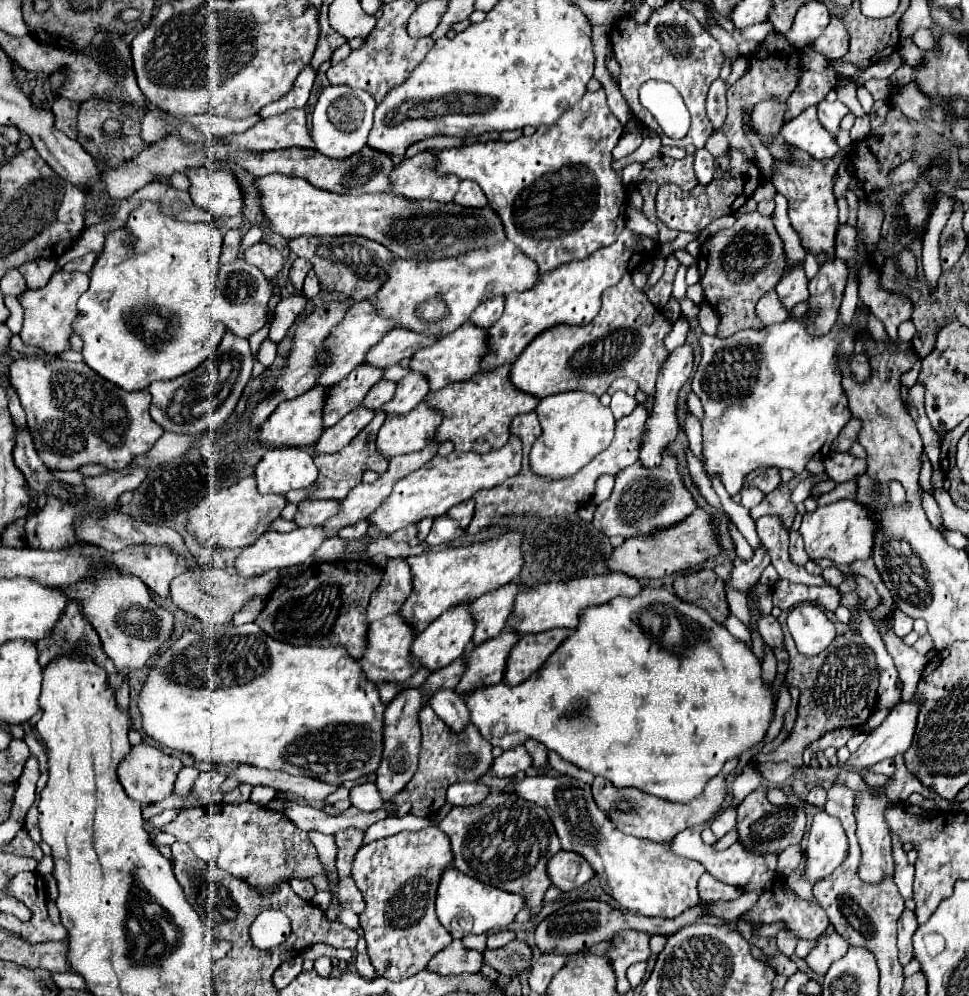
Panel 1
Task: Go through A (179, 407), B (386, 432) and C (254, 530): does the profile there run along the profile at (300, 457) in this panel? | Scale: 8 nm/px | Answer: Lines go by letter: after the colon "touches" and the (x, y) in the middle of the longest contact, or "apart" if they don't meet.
A: apart
B: apart
C: touches (262, 492)

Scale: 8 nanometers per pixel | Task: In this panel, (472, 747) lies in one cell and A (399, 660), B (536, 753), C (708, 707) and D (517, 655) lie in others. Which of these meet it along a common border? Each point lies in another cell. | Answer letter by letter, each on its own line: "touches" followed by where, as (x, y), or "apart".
A: apart
B: apart
C: touches (481, 735)
D: apart

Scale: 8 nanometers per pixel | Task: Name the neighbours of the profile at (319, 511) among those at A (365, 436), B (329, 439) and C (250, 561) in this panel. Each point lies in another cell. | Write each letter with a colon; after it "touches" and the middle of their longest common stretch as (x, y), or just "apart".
A: touches (323, 500)
B: apart
C: touches (310, 525)

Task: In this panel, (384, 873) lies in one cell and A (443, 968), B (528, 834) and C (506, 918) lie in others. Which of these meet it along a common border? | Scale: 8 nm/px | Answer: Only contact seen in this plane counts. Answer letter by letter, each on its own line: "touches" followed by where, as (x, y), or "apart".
A: touches (438, 952)
B: touches (449, 842)
C: touches (435, 901)

